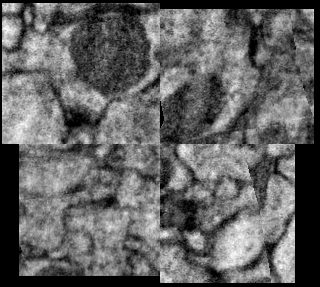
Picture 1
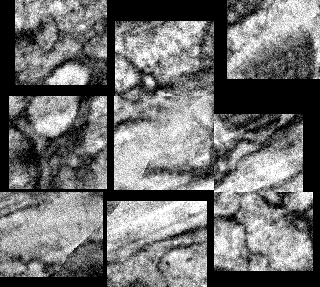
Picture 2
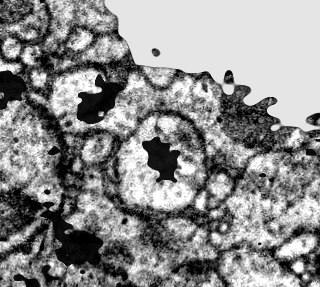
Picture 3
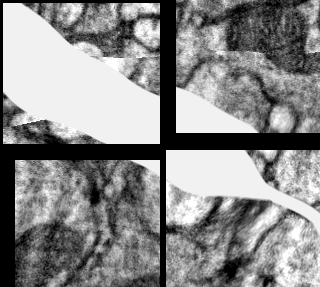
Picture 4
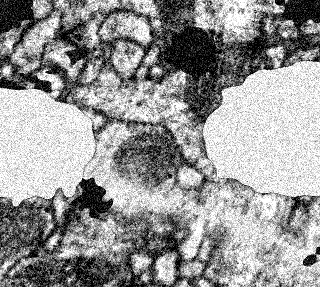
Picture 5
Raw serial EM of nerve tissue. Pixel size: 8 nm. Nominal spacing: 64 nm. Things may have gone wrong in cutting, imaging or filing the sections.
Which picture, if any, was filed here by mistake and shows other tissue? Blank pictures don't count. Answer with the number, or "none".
none

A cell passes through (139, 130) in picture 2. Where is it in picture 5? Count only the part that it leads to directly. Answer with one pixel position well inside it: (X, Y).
(121, 171)

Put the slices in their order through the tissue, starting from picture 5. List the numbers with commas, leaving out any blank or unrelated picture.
5, 4, 3, 1, 2

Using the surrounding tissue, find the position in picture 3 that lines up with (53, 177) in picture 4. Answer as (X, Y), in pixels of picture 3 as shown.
(19, 145)

